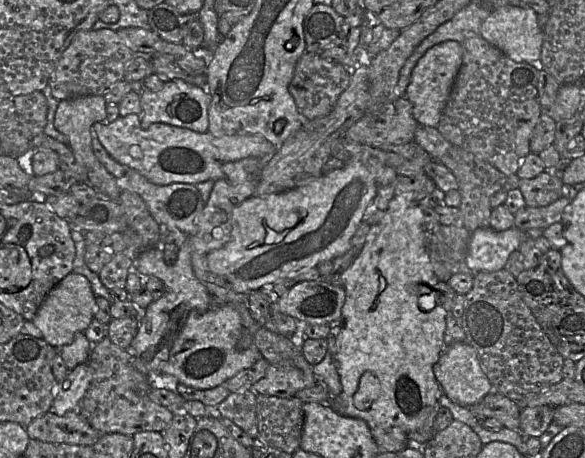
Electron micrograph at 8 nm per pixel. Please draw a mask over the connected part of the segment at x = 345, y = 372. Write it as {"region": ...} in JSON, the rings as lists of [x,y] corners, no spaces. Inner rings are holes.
{"region":[[[405,192],[400,195],[396,195],[390,201],[387,209],[382,212],[379,212],[377,207],[373,207],[373,212],[368,217],[368,224],[370,228],[366,235],[365,243],[356,259],[342,275],[342,287],[345,291],[345,303],[342,307],[341,330],[337,339],[337,353],[335,354],[336,368],[342,385],[342,391],[338,395],[340,396],[340,400],[343,400],[343,398],[354,397],[362,374],[367,371],[372,372],[380,382],[380,395],[368,409],[359,410],[356,408],[356,410],[360,413],[369,413],[370,416],[375,417],[375,419],[383,426],[396,426],[401,428],[407,434],[415,431],[420,426],[437,400],[441,399],[442,390],[434,375],[433,367],[444,351],[444,332],[446,328],[446,311],[439,302],[430,311],[423,311],[418,305],[418,293],[422,289],[434,289],[434,286],[438,283],[438,281],[440,281],[433,271],[433,267],[425,247],[426,230],[424,228],[424,214],[420,207],[420,202],[421,200],[415,199],[415,193]]]}

